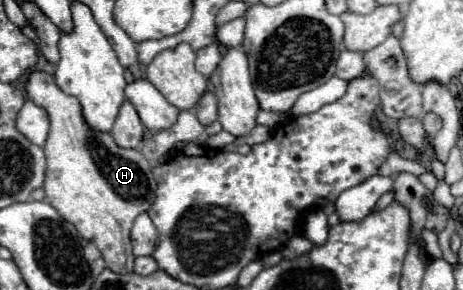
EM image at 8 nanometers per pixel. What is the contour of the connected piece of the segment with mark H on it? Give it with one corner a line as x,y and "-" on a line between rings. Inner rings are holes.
33,70
29,74
29,80
25,84
27,90
27,98
33,100
37,106
45,108
51,120
49,126
49,136
45,142
45,158
47,158
47,178
45,178
45,196
49,200
49,204
67,220
71,222
77,232
91,240
103,254
103,260
107,264
109,270
117,272
117,274
129,274
133,272
133,252
131,252
131,226
133,220
147,212
153,202
155,202
155,190
157,190
157,182
153,178
151,166
147,164
145,156
137,150
121,150
115,142
113,136
107,132
95,132
91,130
81,114
81,104
77,102
77,98
67,96
55,82
53,76
41,70

